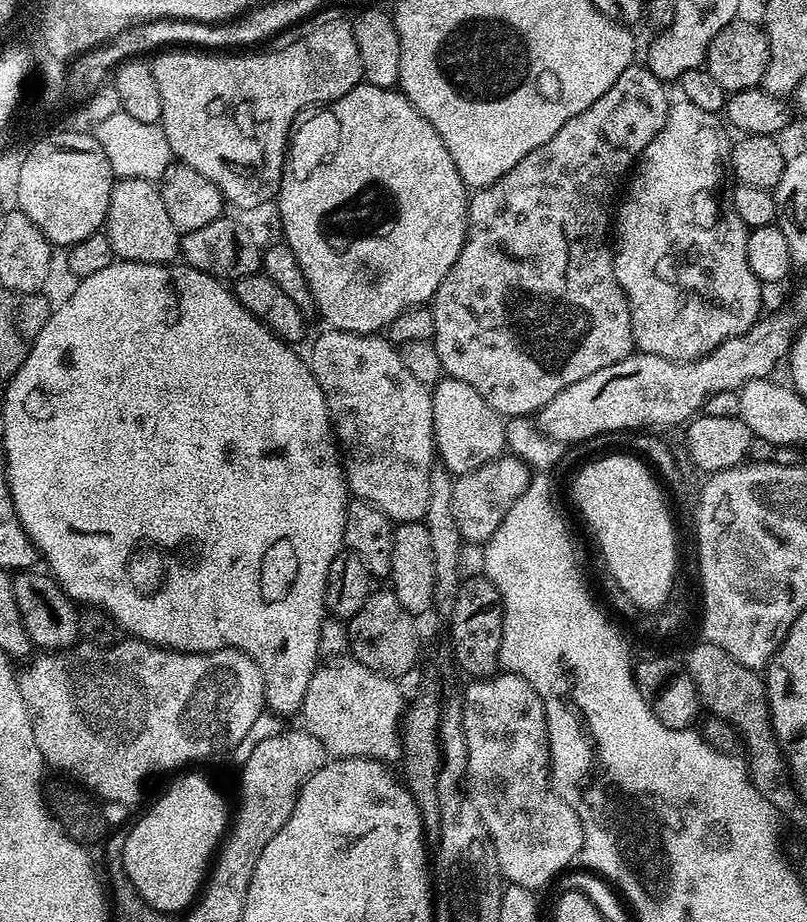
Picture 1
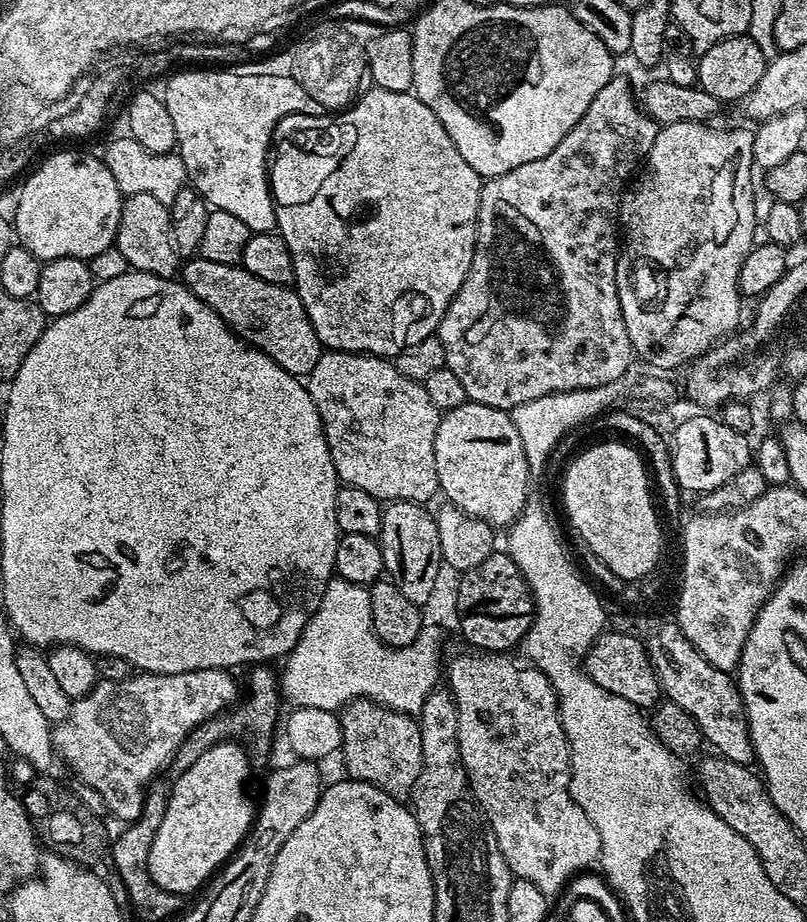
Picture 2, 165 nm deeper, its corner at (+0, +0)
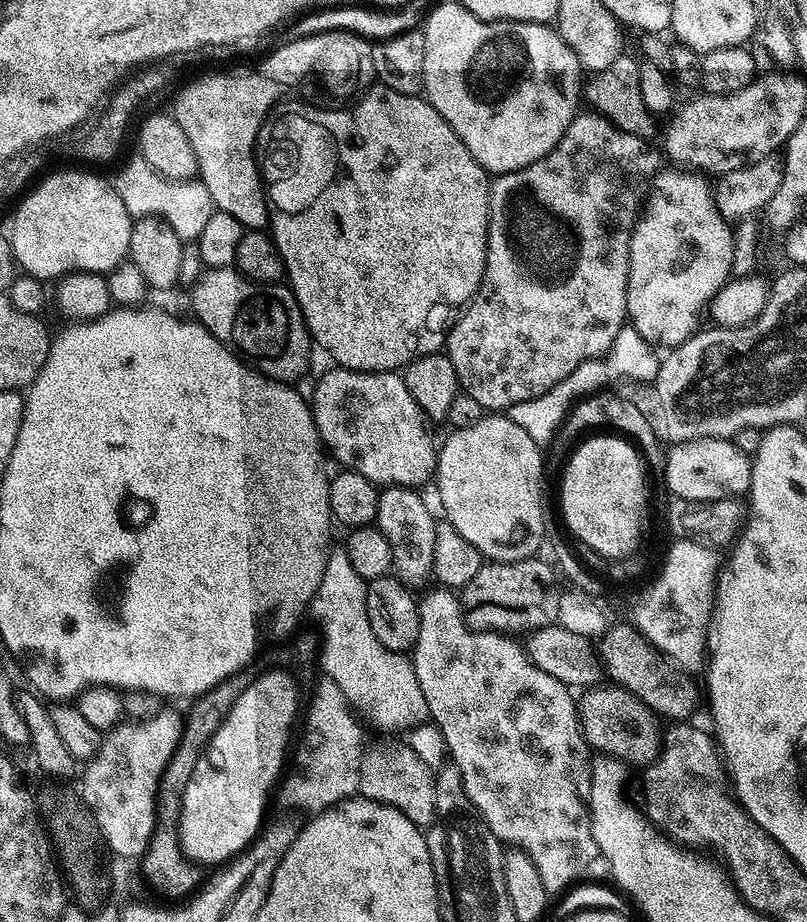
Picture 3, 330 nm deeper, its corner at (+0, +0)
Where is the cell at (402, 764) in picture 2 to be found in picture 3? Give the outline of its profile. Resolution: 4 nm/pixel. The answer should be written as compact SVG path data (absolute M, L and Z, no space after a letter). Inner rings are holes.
M384 748L378 752L365 751L361 769L363 771L363 787L360 796L363 799L382 802L386 806L406 814L406 818L410 818L410 822L417 824L421 830L427 830L436 823L438 819L436 814L436 777L433 769L428 769L427 762L414 749Z

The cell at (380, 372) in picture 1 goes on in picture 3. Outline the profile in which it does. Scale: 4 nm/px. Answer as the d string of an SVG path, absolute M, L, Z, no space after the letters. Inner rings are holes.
M332 366L329 372L321 374L320 381L318 379L315 381L310 397L310 407L312 409L312 417L316 423L316 429L320 435L321 445L327 449L330 456L330 451L332 451L333 458L345 469L358 472L366 478L370 478L370 482L377 486L420 486L423 480L431 481L433 479L436 470L438 448L435 443L432 445L432 436L428 433L427 426L429 427L429 425L426 423L426 417L414 402L410 390L406 390L406 382L404 381L403 375L397 374L396 372L359 372L358 370Z

